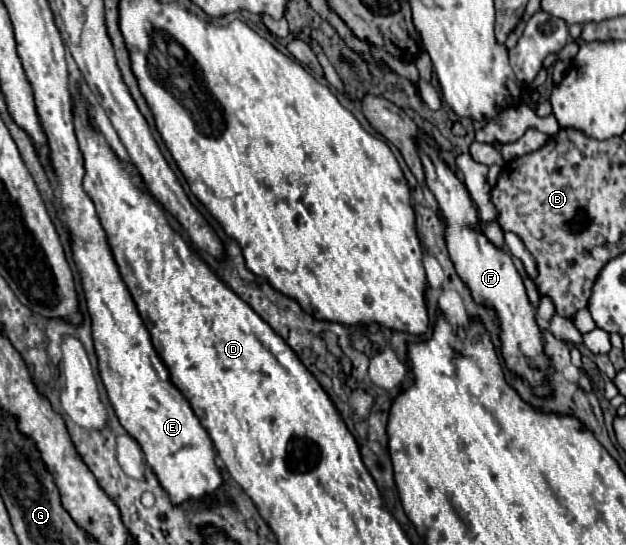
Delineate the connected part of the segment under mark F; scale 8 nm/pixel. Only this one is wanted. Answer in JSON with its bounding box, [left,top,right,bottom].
[419,142,549,396]

